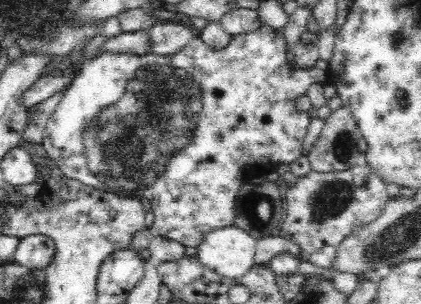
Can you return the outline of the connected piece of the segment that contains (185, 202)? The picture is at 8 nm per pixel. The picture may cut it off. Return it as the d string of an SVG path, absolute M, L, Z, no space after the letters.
M261 24L254 31L230 36L228 43L222 49L208 47L199 37L195 37L184 49L167 56L137 56L128 52L98 50L90 60L86 60L81 65L79 73L71 81L53 114L49 117L43 132L42 146L48 152L48 156L56 161L65 177L80 181L88 188L112 193L119 197L146 198L154 214L154 225L150 230L154 235L176 239L185 247L198 248L209 232L235 226L238 192L246 182L275 171L280 164L291 164L303 155L302 143L308 133L311 118L306 112L296 107L296 99L304 94L312 83L320 82L323 85L327 83L329 64L320 59L310 70L297 67L291 70L288 68L289 61L286 58L288 51L290 47L288 47L286 38L282 36L282 32L266 24Z

